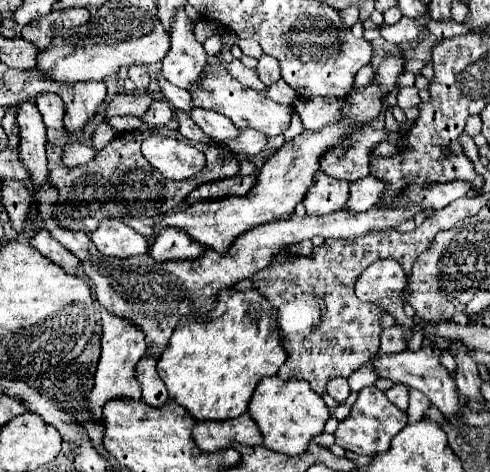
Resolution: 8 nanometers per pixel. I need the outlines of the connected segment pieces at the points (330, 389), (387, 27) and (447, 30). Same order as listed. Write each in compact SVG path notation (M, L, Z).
M331 380L329 386L327 386L327 394L337 402L337 404L343 404L349 396L349 384L347 380Z
M425 14L423 18L417 18L417 20L413 20L413 18L401 18L397 24L383 24L379 28L379 32L381 32L381 36L387 42L399 46L399 44L415 40L423 32L423 28L425 28L425 24L429 20L431 20L429 14Z
M431 20L431 22L427 24L427 30L429 30L431 34L435 34L439 40L443 40L443 38L453 38L455 34L467 34L471 32L469 26L457 24L455 20L447 20L447 22L435 22L435 20Z

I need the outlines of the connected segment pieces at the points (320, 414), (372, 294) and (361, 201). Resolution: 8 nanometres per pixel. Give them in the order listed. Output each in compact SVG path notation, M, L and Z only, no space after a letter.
M279 376L261 380L249 402L249 414L263 432L263 444L287 456L303 454L313 436L321 434L329 420L329 408L323 398L311 390L307 380L281 380Z
M377 260L355 284L355 294L359 300L377 302L383 298L397 298L405 288L405 272L403 266L395 260Z
M367 176L363 180L355 180L351 184L351 194L347 200L347 212L363 212L367 208L373 208L381 200L381 192L385 190L385 182Z

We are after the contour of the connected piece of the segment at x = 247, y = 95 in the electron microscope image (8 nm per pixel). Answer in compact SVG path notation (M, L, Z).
M225 62L207 64L203 68L200 78L201 81L189 90L195 108L207 108L207 110L213 110L213 112L227 116L235 124L235 128L239 128L239 130L253 128L253 130L263 132L265 136L277 136L287 130L291 114L293 114L293 106L277 104L277 102L269 100L265 94L251 90L251 88L245 88L243 84L239 84L235 78L229 76L229 72L225 70Z

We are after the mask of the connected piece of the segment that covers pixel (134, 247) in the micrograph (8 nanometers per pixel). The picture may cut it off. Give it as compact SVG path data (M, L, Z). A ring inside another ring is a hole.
M103 220L101 226L91 234L91 240L97 246L97 250L105 256L129 258L145 254L149 250L149 240L137 234L121 220Z

